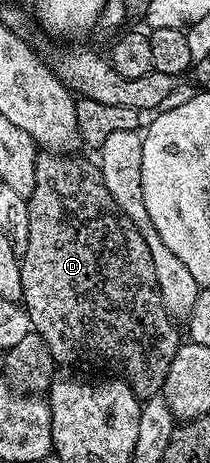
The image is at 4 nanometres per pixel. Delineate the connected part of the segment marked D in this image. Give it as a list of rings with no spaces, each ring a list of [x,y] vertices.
[[[40,152],[37,156],[37,184],[27,199],[29,244],[19,258],[21,305],[27,309],[32,331],[45,340],[60,367],[80,362],[120,378],[140,400],[154,398],[162,391],[169,364],[181,345],[176,323],[161,300],[149,244],[117,208],[117,200],[109,196],[98,165],[75,156],[71,152]]]

